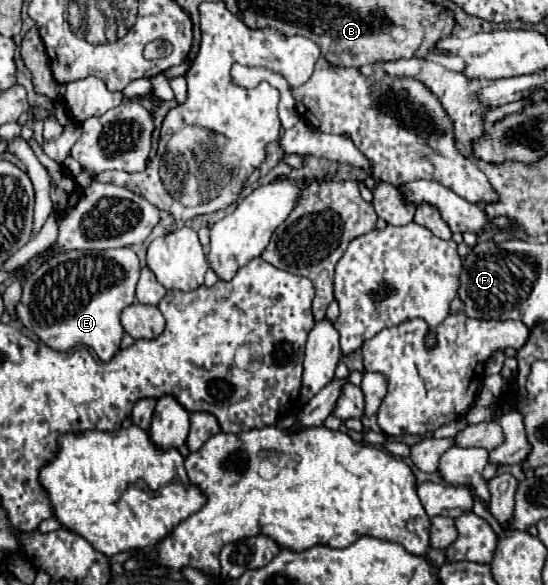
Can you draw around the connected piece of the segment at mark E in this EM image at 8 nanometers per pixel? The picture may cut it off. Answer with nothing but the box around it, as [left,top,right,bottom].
[17,248,139,362]

